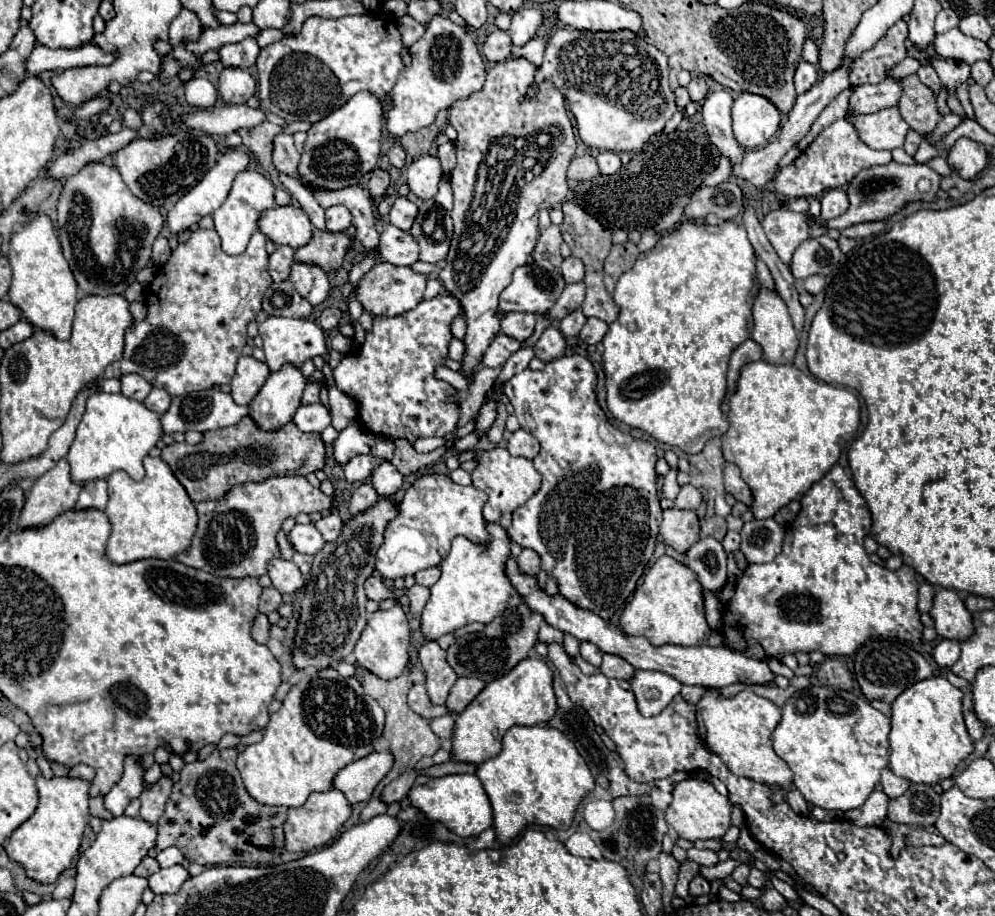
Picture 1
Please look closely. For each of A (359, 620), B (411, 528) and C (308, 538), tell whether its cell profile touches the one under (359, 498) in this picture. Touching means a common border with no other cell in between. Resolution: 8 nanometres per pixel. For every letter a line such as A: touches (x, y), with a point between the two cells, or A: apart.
A: touches (366, 508)
B: apart
C: apart

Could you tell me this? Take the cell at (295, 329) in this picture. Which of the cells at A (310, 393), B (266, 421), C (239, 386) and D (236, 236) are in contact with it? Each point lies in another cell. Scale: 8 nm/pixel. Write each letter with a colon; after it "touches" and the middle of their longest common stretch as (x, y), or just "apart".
A: apart
B: touches (286, 363)
C: touches (268, 367)
D: apart

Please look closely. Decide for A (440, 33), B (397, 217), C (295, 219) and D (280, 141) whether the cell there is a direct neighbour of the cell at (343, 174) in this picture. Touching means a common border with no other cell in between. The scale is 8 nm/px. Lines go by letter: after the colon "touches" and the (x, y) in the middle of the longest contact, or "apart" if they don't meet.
A: touches (384, 119)
B: apart
C: apart
D: touches (298, 170)

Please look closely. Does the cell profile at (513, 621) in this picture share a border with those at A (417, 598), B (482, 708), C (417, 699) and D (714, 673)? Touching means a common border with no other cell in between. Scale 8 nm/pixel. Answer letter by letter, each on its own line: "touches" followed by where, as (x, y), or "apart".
A: apart
B: touches (509, 670)
C: apart
D: touches (534, 610)

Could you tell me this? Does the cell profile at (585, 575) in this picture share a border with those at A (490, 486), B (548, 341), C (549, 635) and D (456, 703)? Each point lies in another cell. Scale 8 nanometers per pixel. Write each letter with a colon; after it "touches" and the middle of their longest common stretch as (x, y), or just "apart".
A: touches (536, 491)
B: touches (556, 357)
C: apart
D: apart

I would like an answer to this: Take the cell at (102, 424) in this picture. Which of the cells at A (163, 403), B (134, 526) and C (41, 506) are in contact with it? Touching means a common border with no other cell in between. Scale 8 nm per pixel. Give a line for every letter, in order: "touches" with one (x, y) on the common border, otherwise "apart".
A: touches (151, 409)
B: touches (129, 474)
C: touches (70, 472)

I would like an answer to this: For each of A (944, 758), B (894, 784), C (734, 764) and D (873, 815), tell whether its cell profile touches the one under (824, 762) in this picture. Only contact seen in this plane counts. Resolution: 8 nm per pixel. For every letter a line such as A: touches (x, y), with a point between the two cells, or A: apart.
A: touches (888, 742)
B: touches (880, 773)
C: touches (776, 752)
D: touches (862, 803)

